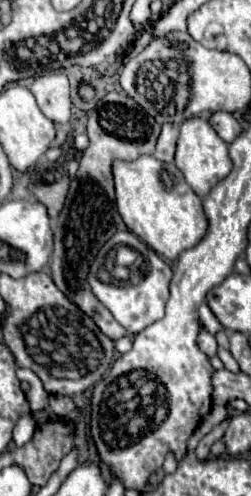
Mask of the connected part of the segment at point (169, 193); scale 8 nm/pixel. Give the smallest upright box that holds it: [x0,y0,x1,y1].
[113,156,207,260]

